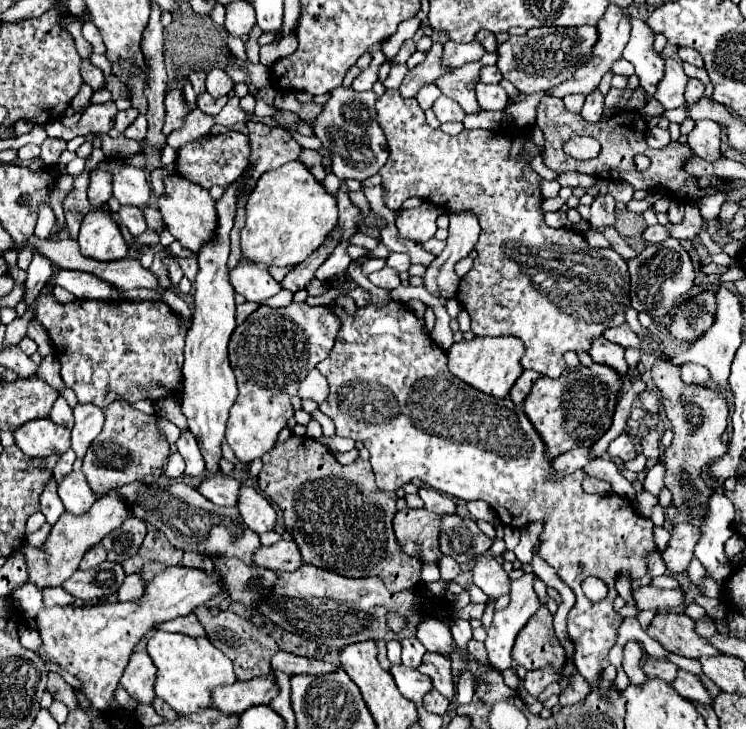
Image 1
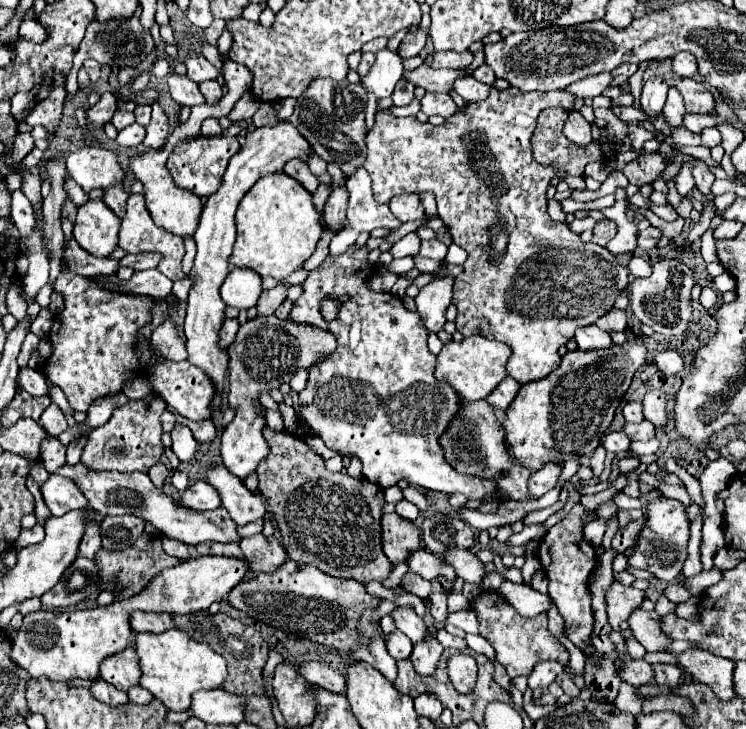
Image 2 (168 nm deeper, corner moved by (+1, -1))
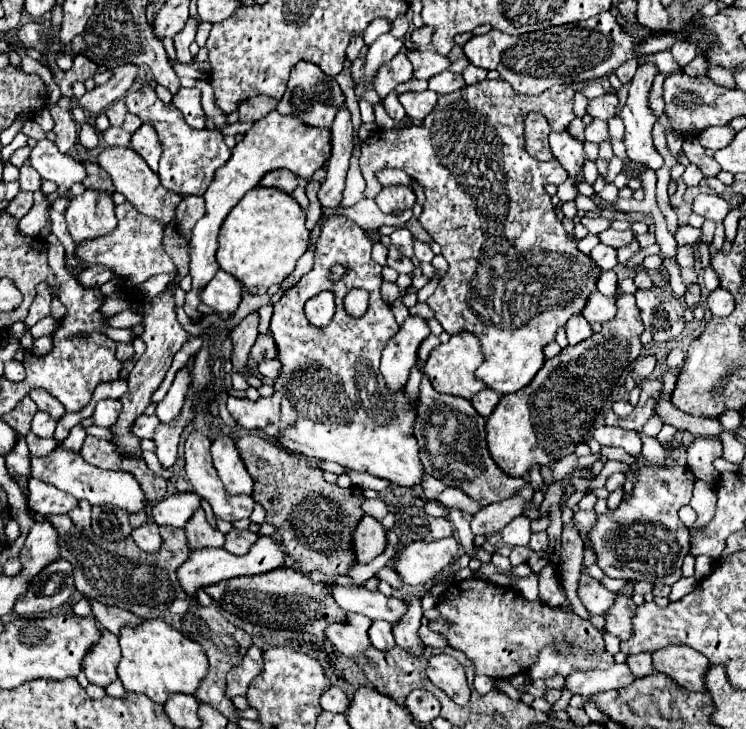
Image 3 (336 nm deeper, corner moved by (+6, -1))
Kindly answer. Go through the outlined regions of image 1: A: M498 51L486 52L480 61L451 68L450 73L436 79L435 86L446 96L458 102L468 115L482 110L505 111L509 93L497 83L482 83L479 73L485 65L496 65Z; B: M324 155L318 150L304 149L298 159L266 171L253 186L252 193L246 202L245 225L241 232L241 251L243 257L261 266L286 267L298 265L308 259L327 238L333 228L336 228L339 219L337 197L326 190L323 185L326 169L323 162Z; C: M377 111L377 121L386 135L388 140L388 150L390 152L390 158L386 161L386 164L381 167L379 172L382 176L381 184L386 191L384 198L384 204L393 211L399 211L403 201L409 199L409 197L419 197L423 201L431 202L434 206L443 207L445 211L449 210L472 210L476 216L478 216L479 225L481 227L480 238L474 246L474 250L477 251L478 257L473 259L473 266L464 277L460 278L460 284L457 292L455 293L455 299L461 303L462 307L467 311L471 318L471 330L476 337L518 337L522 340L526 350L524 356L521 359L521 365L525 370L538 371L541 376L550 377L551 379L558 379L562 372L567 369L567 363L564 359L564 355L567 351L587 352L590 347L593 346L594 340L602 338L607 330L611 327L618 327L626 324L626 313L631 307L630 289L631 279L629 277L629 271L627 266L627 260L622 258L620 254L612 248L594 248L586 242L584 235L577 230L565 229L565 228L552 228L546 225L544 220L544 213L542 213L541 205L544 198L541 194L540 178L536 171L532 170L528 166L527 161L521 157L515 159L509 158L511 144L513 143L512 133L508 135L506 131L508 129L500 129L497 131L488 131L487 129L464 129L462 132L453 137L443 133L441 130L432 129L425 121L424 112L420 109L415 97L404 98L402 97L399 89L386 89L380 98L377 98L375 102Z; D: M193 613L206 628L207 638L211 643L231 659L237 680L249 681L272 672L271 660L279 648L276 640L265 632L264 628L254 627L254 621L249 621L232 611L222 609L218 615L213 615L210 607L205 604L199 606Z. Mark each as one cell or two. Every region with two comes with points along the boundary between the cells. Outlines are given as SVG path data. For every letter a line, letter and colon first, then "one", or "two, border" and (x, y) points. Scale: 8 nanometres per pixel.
A: two, border (479, 80), (475, 84), (474, 90), (477, 103), (483, 109)
B: two, border (297, 160), (318, 181), (322, 182)
C: one
D: one

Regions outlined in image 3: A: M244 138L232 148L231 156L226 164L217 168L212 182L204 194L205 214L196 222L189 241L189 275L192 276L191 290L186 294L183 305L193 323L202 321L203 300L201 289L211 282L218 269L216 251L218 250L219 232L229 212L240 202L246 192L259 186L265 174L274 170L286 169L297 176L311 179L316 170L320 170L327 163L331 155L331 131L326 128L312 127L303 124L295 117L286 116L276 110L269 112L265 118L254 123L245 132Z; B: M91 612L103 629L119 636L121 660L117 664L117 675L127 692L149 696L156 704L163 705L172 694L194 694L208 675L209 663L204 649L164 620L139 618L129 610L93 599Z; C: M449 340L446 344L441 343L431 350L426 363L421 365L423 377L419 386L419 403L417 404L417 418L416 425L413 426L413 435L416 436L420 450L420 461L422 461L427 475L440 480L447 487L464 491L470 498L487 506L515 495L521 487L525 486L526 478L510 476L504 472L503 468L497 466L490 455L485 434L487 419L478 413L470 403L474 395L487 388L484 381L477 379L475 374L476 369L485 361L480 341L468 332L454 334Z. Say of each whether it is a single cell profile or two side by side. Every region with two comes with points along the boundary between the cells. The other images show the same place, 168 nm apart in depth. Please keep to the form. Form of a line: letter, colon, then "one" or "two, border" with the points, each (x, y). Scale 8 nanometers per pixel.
A: one
B: two, border (143, 619), (136, 626), (124, 626), (119, 631), (119, 635)
C: two, border (423, 375), (436, 390), (446, 394), (465, 397), (469, 400)

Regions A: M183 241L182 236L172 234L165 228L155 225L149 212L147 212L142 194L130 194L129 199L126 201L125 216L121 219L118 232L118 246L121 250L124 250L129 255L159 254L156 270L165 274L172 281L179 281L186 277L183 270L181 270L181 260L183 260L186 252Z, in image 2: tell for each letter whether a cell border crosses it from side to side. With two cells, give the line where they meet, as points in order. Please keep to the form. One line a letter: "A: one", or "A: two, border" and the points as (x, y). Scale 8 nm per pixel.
A: one

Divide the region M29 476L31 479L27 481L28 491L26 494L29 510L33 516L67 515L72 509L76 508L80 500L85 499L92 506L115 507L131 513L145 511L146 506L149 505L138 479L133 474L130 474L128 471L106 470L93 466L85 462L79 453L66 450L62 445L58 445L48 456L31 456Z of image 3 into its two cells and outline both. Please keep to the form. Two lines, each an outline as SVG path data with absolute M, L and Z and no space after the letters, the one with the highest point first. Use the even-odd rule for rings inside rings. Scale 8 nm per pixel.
M58 445L48 456L31 456L31 478L36 478L68 492L78 501L85 500L92 506L115 507L126 512L138 513L149 505L138 479L128 471L106 470L85 462L79 453Z
M31 478L27 485L28 506L33 516L67 515L79 504L77 498L48 482Z

